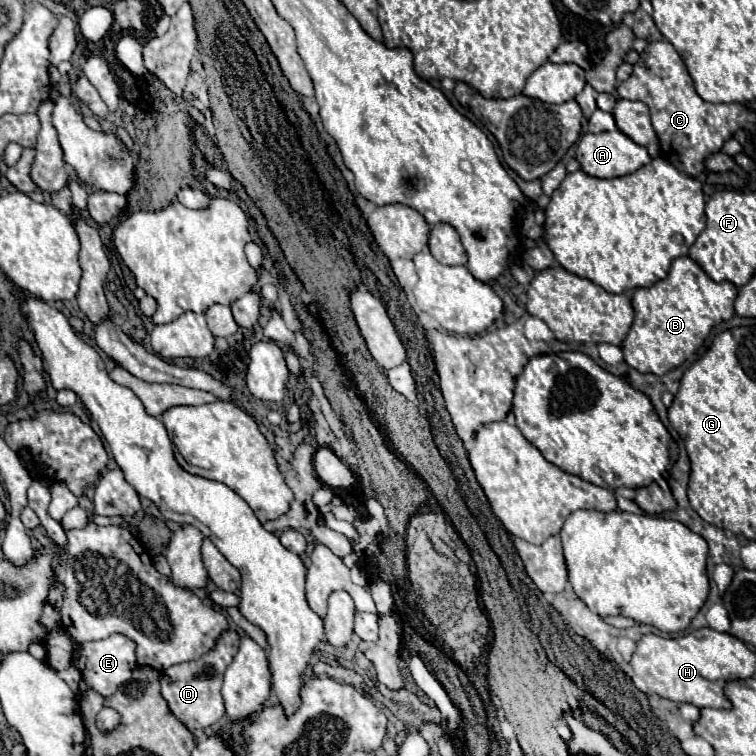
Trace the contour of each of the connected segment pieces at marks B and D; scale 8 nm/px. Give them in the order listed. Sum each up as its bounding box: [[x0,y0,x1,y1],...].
[[622,258,738,376],[162,630,240,730]]

